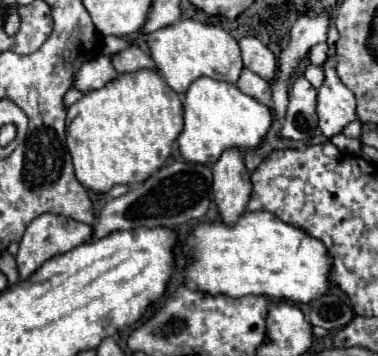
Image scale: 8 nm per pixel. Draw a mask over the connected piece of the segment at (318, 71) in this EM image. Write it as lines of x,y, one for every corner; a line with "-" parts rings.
309,64
307,68
305,68
305,72
303,72
303,76
315,86
315,88
319,88
321,84
323,84
323,68
321,66
315,66
315,64

